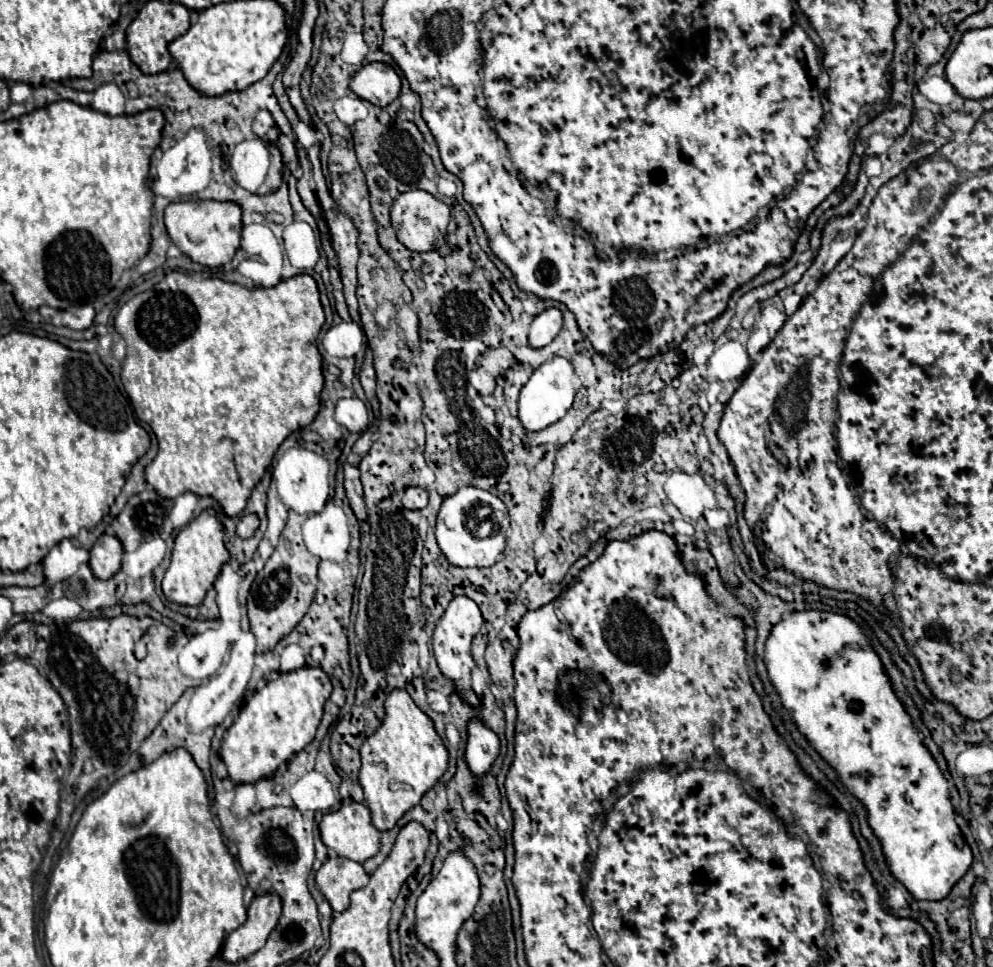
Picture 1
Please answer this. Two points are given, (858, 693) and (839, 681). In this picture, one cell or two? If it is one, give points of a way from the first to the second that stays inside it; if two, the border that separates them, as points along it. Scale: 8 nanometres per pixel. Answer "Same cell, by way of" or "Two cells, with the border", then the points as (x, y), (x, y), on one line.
Same cell, by way of (849, 688)

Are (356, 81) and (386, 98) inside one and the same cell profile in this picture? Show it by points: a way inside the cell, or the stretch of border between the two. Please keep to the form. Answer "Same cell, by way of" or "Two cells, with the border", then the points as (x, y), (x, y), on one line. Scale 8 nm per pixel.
Same cell, by way of (382, 94)

